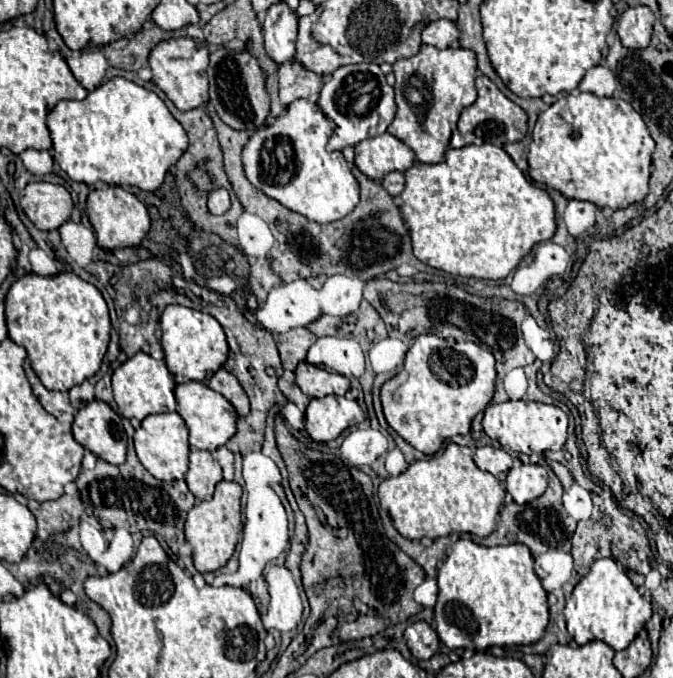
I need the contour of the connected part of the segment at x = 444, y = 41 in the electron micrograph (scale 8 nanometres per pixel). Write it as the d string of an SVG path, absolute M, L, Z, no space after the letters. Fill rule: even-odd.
M438 19L428 27L424 27L422 31L422 41L436 49L452 47L458 41L458 37L460 37L460 29L456 29L456 23L448 19Z

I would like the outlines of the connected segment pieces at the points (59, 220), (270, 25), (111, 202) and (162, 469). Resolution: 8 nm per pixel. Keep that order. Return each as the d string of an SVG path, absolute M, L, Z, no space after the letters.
M38 181L20 191L20 207L38 229L50 231L70 219L74 203L62 185Z
M278 1L268 9L266 17L262 19L262 27L264 27L264 49L268 57L272 57L272 61L278 65L294 61L298 19L284 1Z
M102 187L92 189L88 193L88 205L86 213L90 217L90 223L96 231L98 245L102 249L116 249L116 247L136 247L144 239L144 235L150 229L150 217L146 207L138 201L138 197L122 187Z
M158 413L158 415L148 415L140 429L134 435L134 445L140 463L146 467L148 473L152 473L156 479L162 481L172 481L172 479L182 479L186 475L189 466L189 442L188 427L184 419L178 413Z

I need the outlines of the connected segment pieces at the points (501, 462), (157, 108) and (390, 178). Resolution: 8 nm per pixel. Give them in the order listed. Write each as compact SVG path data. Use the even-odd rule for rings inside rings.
M490 445L478 447L474 461L482 471L488 471L496 477L512 467L512 457L504 449L496 449L496 447L490 447Z
M114 77L98 85L82 101L58 101L56 107L48 113L46 125L52 137L54 161L72 181L82 181L86 185L132 185L144 191L154 191L164 183L168 169L182 157L184 149L188 147L188 137L182 125L172 117L164 101L156 93L124 77Z
M392 171L392 173L388 173L388 175L384 177L382 185L384 185L384 189L386 189L392 197L400 195L402 189L404 189L404 185L406 185L406 181L404 181L404 173L400 173L400 171Z

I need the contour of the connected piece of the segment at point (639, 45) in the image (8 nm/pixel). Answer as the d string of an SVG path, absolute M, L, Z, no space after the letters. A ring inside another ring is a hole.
M630 7L620 15L618 35L626 49L644 49L650 45L654 15L648 7Z

